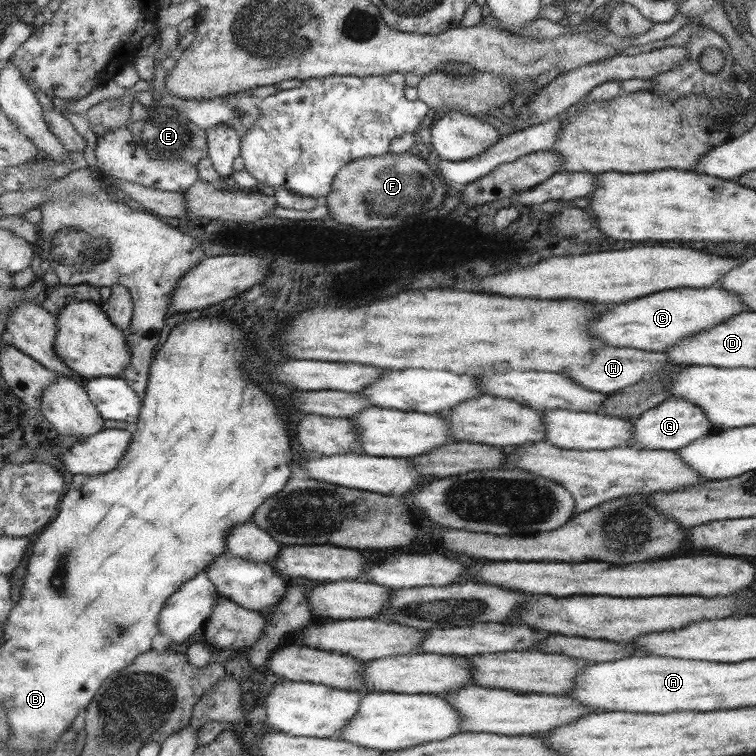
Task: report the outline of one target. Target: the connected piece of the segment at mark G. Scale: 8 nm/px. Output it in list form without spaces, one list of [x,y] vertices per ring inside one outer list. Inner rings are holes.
[[[667,397],[663,402],[643,411],[633,423],[633,433],[629,437],[629,447],[649,450],[668,450],[676,452],[681,447],[696,441],[709,432],[709,420],[704,411],[687,402],[685,398]]]

